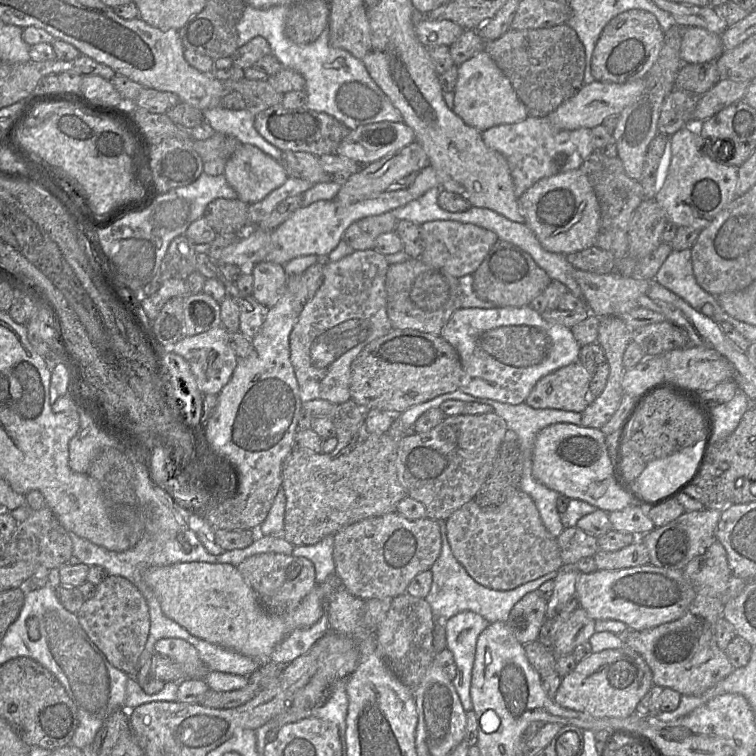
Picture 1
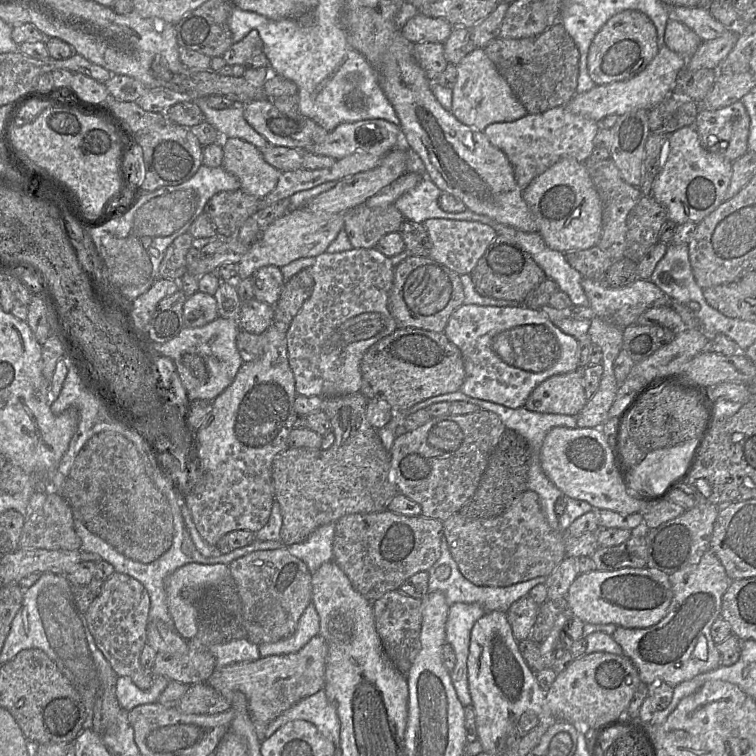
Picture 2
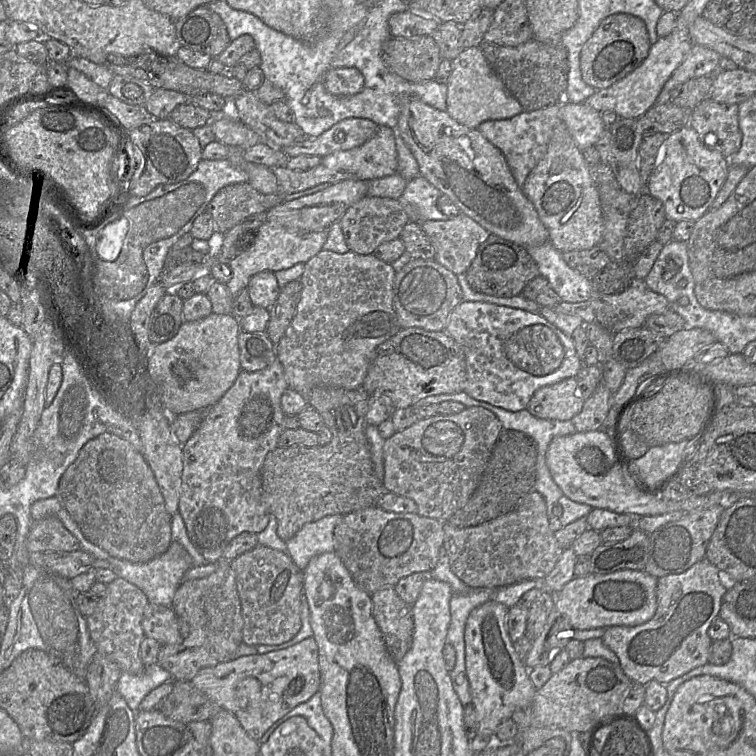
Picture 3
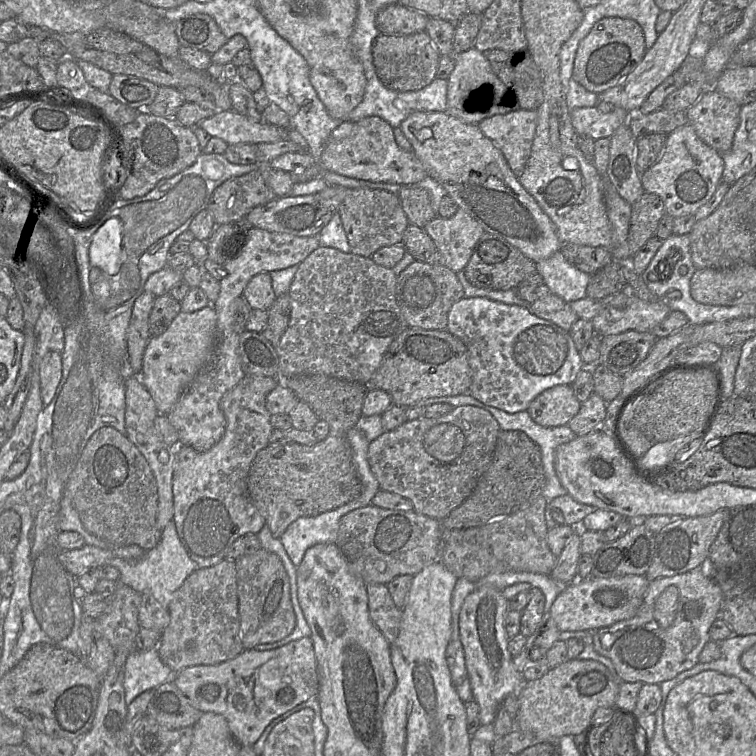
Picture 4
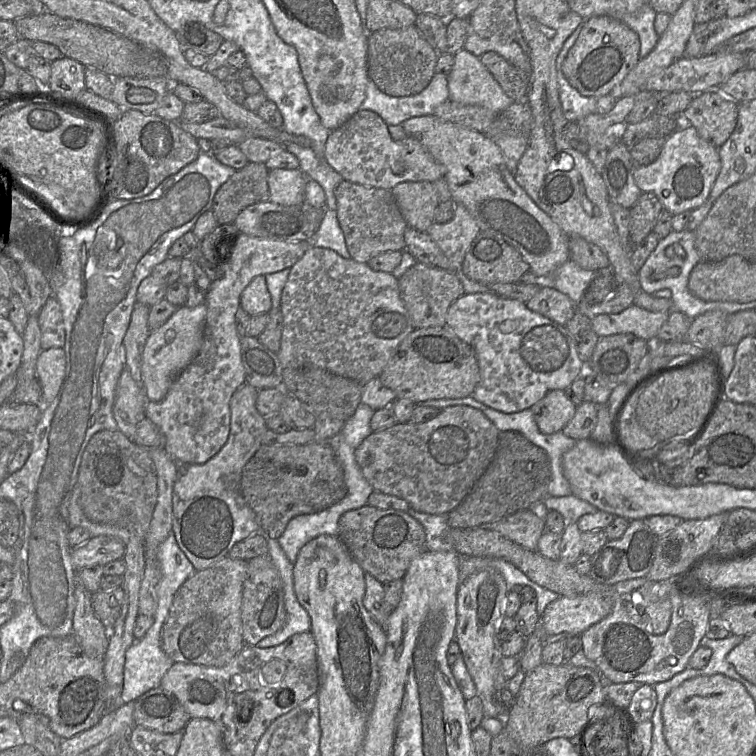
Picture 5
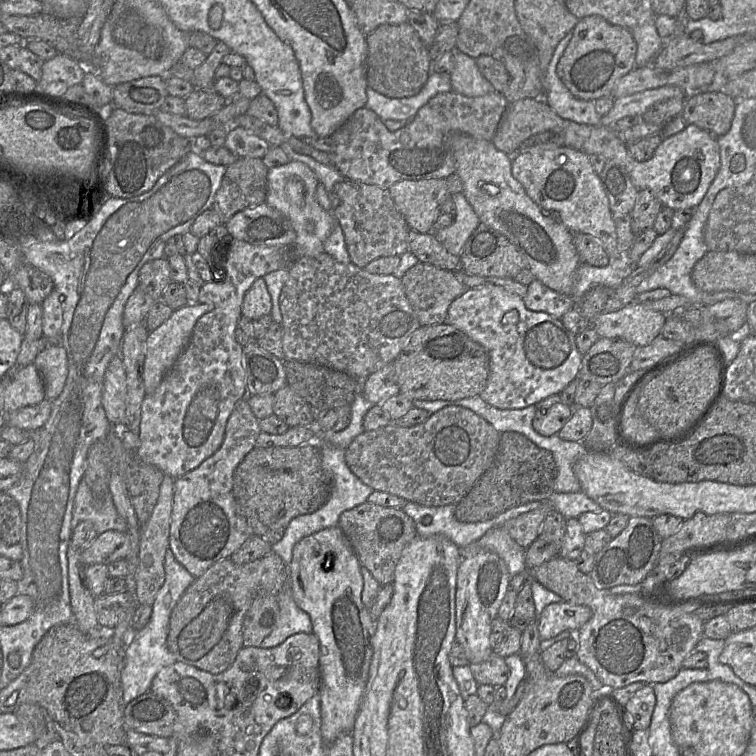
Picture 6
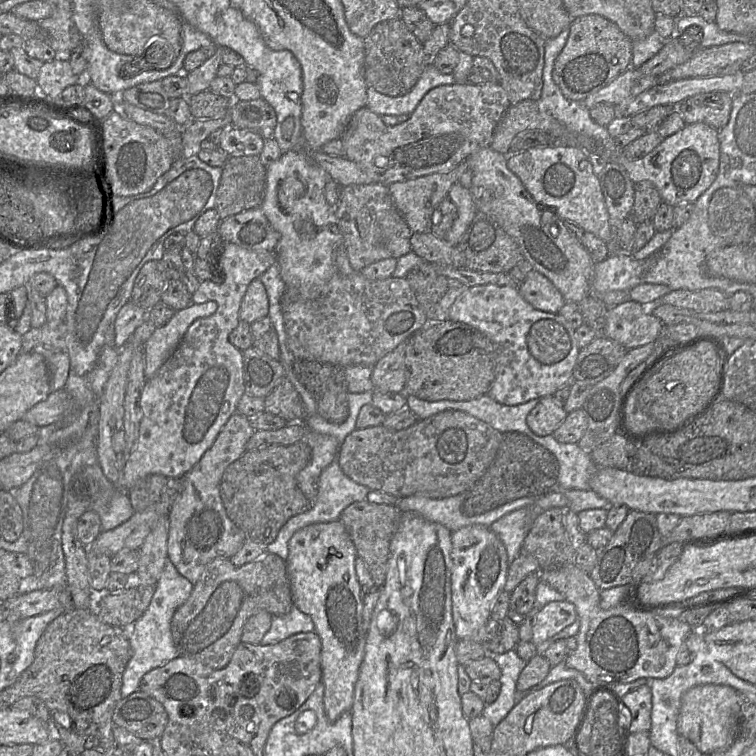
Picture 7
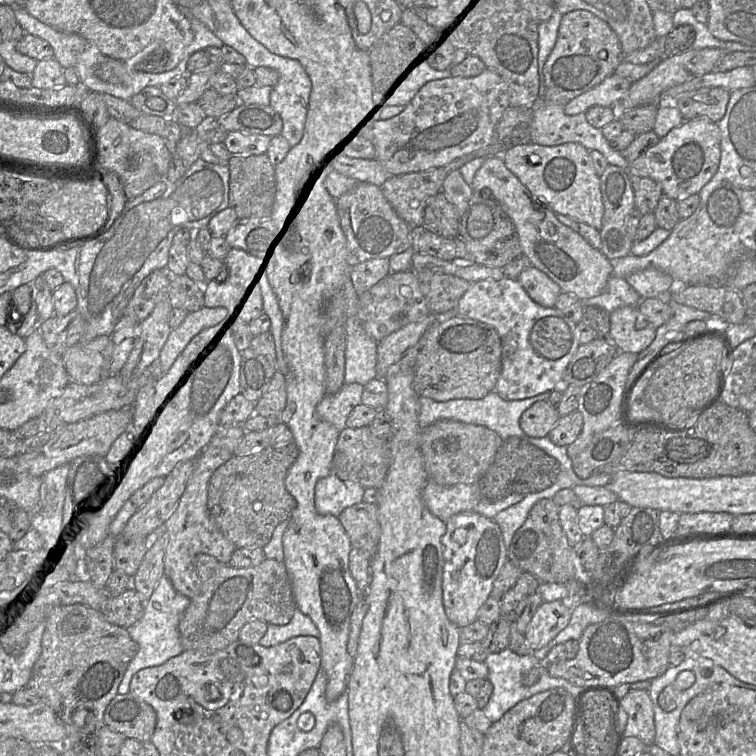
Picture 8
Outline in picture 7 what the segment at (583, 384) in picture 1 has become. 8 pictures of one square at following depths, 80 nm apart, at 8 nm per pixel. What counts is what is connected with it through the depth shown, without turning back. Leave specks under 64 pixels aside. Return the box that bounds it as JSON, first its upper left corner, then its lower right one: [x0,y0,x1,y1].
[526,396,567,436]

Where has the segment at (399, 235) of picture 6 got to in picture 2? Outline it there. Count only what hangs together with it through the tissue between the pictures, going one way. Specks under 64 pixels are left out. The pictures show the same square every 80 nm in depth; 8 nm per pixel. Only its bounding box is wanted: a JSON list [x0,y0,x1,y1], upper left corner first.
[344,204,403,248]

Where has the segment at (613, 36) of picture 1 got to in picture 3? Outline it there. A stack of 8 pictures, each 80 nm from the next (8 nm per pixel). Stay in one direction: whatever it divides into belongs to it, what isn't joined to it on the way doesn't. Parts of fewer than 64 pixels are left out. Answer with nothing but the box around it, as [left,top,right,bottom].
[581,13,651,90]

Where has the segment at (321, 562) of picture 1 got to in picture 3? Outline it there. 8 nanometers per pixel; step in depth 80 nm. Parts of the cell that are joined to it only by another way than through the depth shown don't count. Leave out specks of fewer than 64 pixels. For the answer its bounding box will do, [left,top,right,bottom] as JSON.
[286,514,345,570]

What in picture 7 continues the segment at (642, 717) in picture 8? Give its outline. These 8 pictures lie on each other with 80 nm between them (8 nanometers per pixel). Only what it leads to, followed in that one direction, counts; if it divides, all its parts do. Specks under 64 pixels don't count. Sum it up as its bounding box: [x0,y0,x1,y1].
[623,685,652,732]

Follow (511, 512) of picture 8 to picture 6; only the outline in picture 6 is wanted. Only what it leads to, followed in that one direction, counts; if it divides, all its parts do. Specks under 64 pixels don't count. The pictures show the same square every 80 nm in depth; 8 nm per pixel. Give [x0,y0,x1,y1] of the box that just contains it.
[477,527,526,577]

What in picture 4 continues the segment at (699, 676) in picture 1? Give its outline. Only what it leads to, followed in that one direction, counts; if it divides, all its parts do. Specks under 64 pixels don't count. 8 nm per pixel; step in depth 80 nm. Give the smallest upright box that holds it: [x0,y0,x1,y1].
[593,564,725,684]

